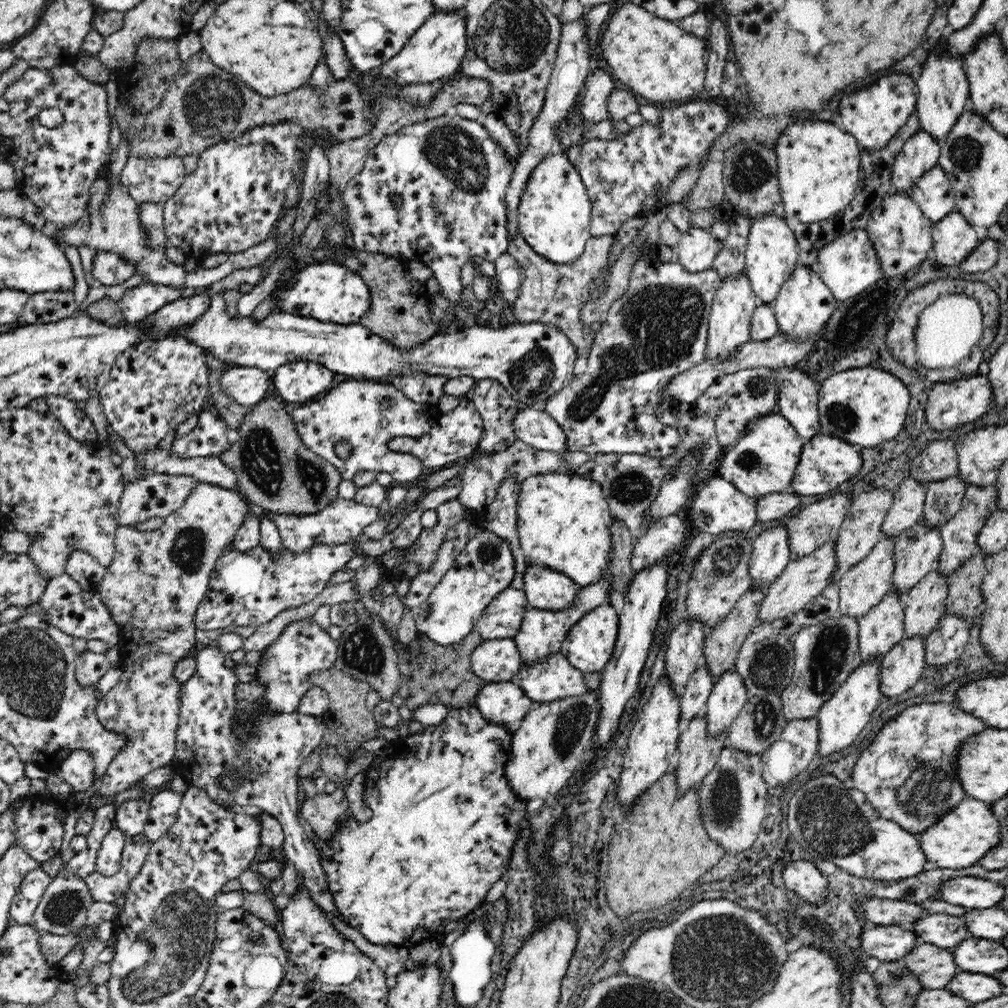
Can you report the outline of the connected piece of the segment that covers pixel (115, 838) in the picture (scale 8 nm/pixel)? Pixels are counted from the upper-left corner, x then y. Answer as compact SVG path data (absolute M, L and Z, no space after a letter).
M115 826L108 829L95 863L95 871L100 876L113 876L118 873L126 838L127 836L124 835L124 832Z

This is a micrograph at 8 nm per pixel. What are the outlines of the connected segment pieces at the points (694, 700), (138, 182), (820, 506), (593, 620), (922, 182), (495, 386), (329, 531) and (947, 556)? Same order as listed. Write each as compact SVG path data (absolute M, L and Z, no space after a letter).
M704 665L690 677L690 680L679 693L680 721L688 720L690 722L696 717L704 717L706 702L714 683Z
M178 156L130 157L124 164L119 183L137 203L164 203L176 194L186 174L186 168Z
M849 493L826 499L820 497L788 519L784 527L788 531L792 559L812 554L829 540L834 541L852 502Z
M600 605L576 622L562 642L560 653L581 673L599 672L612 658L618 636L619 616L612 605Z
M940 167L927 170L911 188L909 197L933 223L940 222L955 210L955 195L946 171Z
M490 378L477 380L472 402L483 419L478 449L486 454L509 449L517 441L513 419L518 403L500 382Z
M338 498L318 514L279 514L275 516L274 523L278 527L283 548L297 555L306 552L310 547L316 546L318 543L338 546L355 542L356 539L363 537L364 527L372 524L379 516L378 507L365 506L364 504L354 503L353 501L348 502L345 499Z
M995 485L985 487L967 486L960 510L940 528L943 546L940 556L938 556L938 568L936 568L938 574L948 578L962 566L962 563L965 563L975 554L978 532L984 526L987 518L998 510L997 506L998 494Z

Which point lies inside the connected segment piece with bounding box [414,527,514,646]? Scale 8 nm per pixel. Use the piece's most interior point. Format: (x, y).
(485, 567)

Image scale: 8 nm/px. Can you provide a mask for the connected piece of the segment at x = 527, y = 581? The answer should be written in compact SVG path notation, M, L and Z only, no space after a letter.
M538 565L528 566L523 584L529 608L550 611L573 607L582 589L566 574Z

